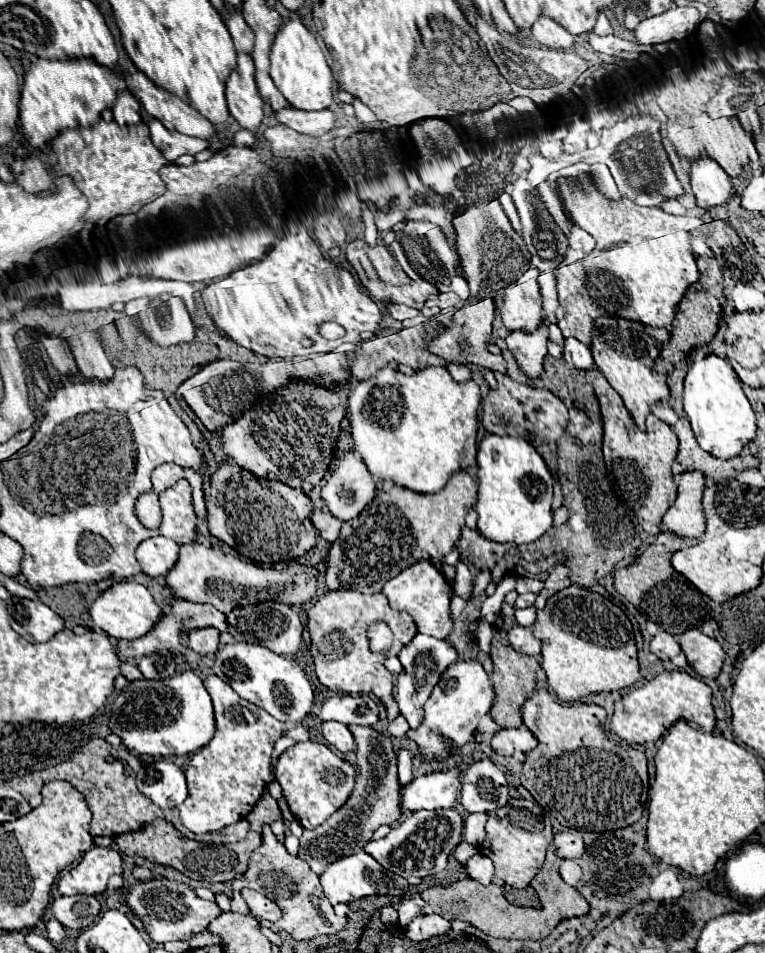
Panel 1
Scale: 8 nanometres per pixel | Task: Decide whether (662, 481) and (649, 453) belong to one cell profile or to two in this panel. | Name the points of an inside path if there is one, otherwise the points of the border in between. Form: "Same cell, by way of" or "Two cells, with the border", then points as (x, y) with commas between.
Same cell, by way of (658, 466)

